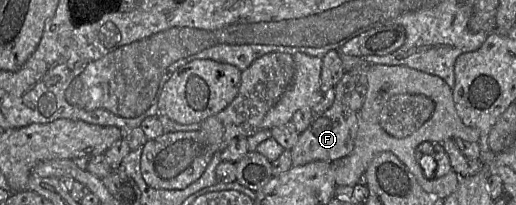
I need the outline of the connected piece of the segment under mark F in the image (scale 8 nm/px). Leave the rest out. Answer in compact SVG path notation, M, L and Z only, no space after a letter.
M362 61L361 65L345 72L334 87L333 104L322 114L313 115L309 126L299 134L297 143L290 149L293 166L302 166L314 161L333 163L351 153L358 129L359 112L367 92L369 65Z

